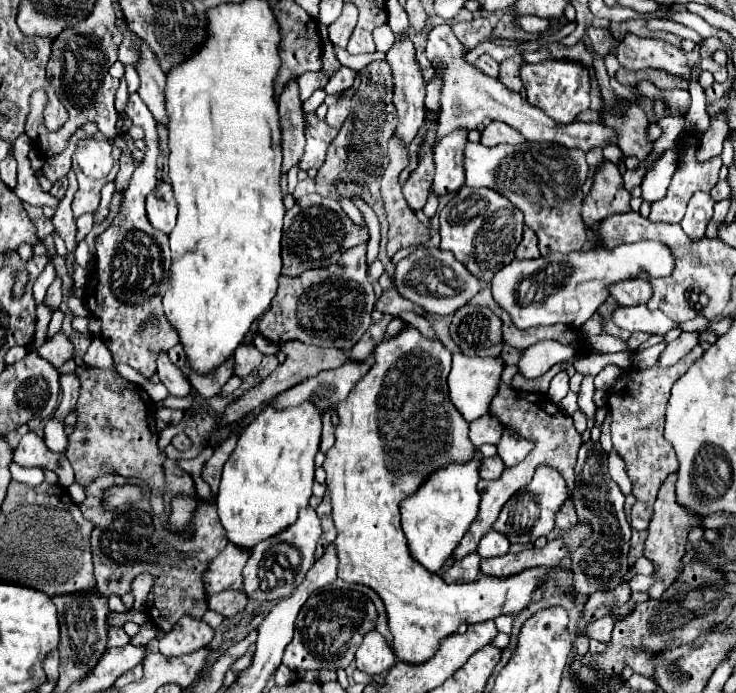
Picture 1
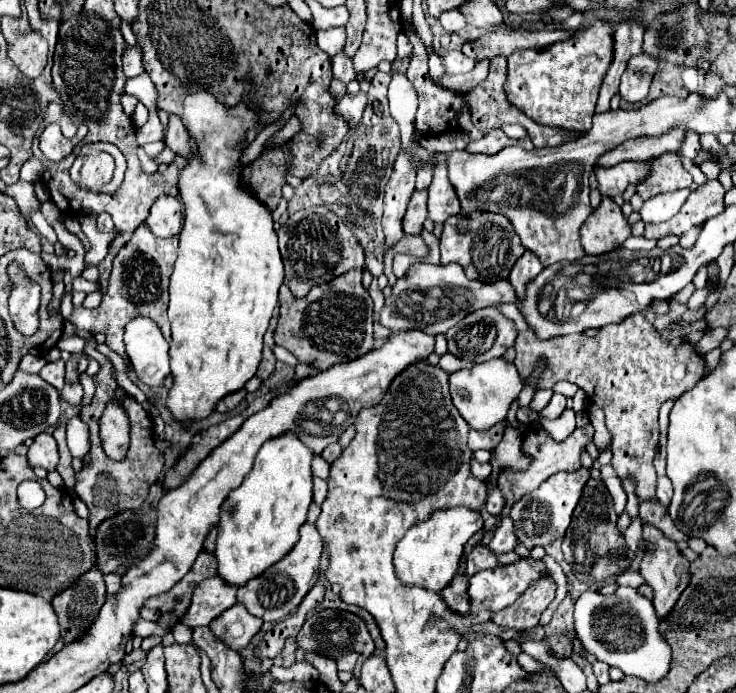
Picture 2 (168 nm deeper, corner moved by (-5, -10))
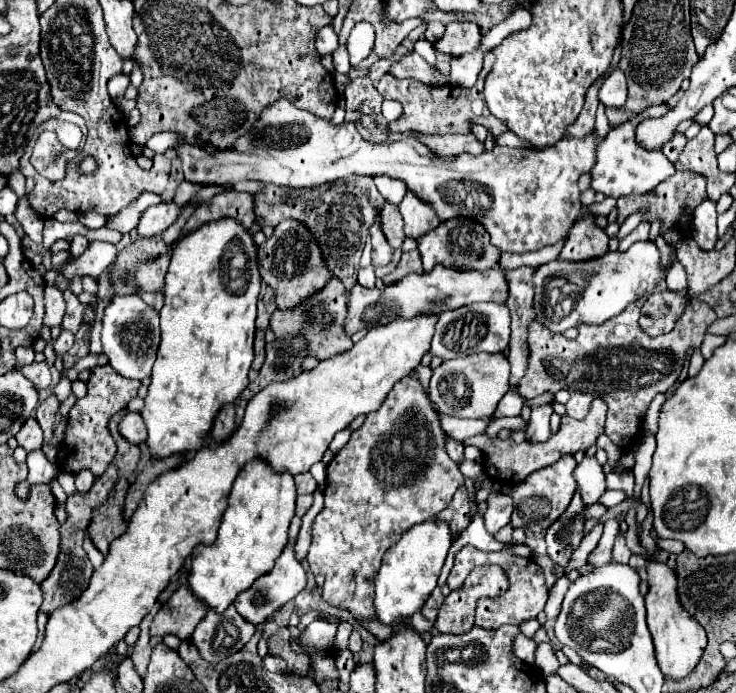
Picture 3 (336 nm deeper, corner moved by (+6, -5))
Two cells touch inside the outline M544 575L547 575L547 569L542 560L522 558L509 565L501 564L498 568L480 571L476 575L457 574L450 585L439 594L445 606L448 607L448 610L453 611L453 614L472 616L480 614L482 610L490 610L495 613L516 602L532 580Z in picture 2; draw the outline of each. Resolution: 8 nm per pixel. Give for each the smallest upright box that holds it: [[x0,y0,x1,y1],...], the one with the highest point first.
[[468,558,547,616],[439,574,468,614]]

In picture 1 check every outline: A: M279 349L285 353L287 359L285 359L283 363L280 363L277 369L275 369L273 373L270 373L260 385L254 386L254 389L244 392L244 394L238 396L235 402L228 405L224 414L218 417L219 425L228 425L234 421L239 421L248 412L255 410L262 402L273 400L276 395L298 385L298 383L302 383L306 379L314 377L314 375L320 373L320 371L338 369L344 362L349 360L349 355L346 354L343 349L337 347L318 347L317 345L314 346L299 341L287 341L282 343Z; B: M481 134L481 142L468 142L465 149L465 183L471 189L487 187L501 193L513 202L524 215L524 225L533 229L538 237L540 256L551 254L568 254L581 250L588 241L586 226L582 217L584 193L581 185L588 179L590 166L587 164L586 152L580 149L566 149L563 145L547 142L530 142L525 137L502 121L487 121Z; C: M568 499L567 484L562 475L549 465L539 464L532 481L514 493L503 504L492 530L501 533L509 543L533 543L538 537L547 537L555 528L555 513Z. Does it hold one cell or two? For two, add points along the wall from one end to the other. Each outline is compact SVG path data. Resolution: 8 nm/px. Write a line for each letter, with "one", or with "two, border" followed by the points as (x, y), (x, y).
A: one
B: two, border (525, 141), (518, 144), (501, 143), (494, 146), (486, 146), (480, 143)
C: one

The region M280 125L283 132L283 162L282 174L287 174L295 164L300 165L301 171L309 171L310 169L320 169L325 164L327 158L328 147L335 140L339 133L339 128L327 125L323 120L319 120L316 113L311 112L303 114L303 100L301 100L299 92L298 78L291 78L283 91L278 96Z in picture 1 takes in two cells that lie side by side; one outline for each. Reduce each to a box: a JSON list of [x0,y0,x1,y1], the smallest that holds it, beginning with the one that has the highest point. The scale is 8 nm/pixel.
[[278,78,306,174],[300,112,339,170]]

